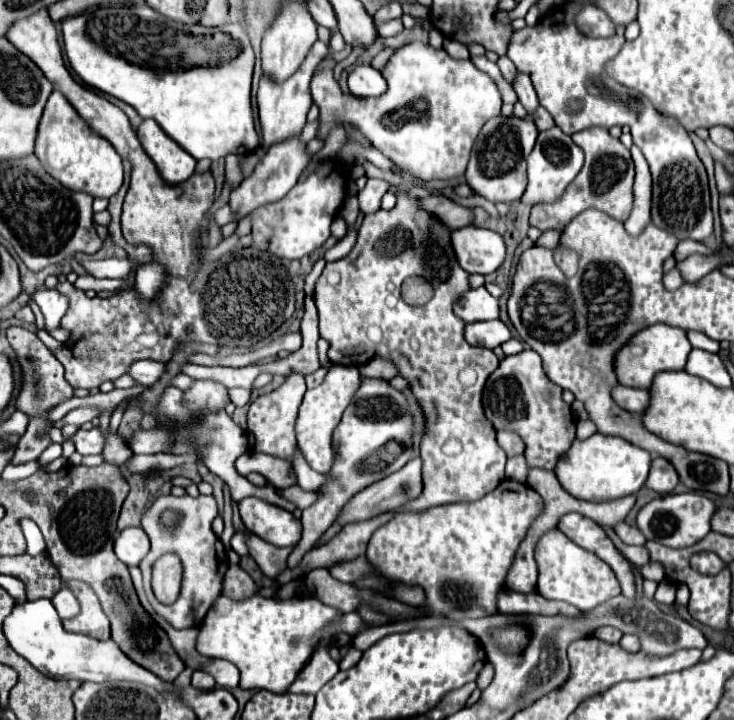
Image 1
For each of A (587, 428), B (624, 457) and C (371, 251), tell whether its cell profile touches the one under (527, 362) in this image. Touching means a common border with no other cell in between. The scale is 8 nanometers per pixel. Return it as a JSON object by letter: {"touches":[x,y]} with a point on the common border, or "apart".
{"A":{"touches":[575,429]},"B":{"touches":[563,453]},"C":{"touches":[481,399]}}

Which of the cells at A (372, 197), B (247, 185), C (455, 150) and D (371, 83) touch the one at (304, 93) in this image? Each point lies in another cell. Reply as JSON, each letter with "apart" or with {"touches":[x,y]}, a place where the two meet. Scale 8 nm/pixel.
{"A":"apart","B":{"touches":[283,141]},"C":{"touches":[310,90]},"D":"apart"}

